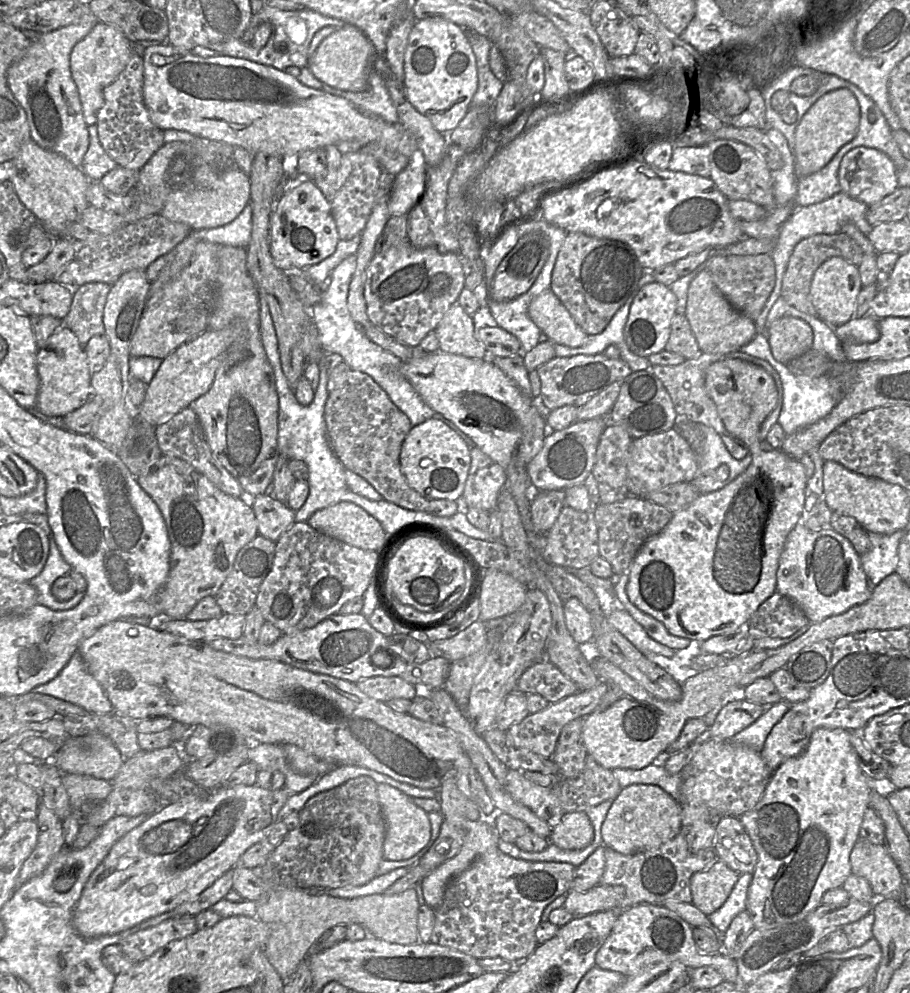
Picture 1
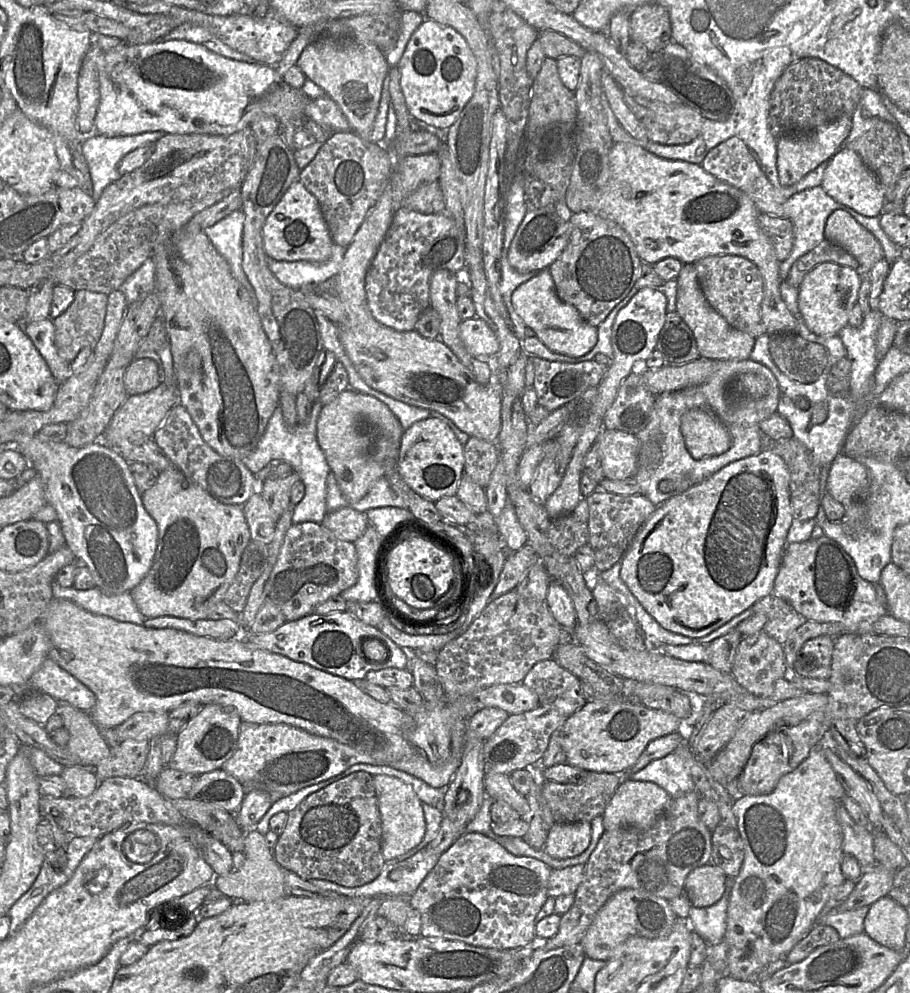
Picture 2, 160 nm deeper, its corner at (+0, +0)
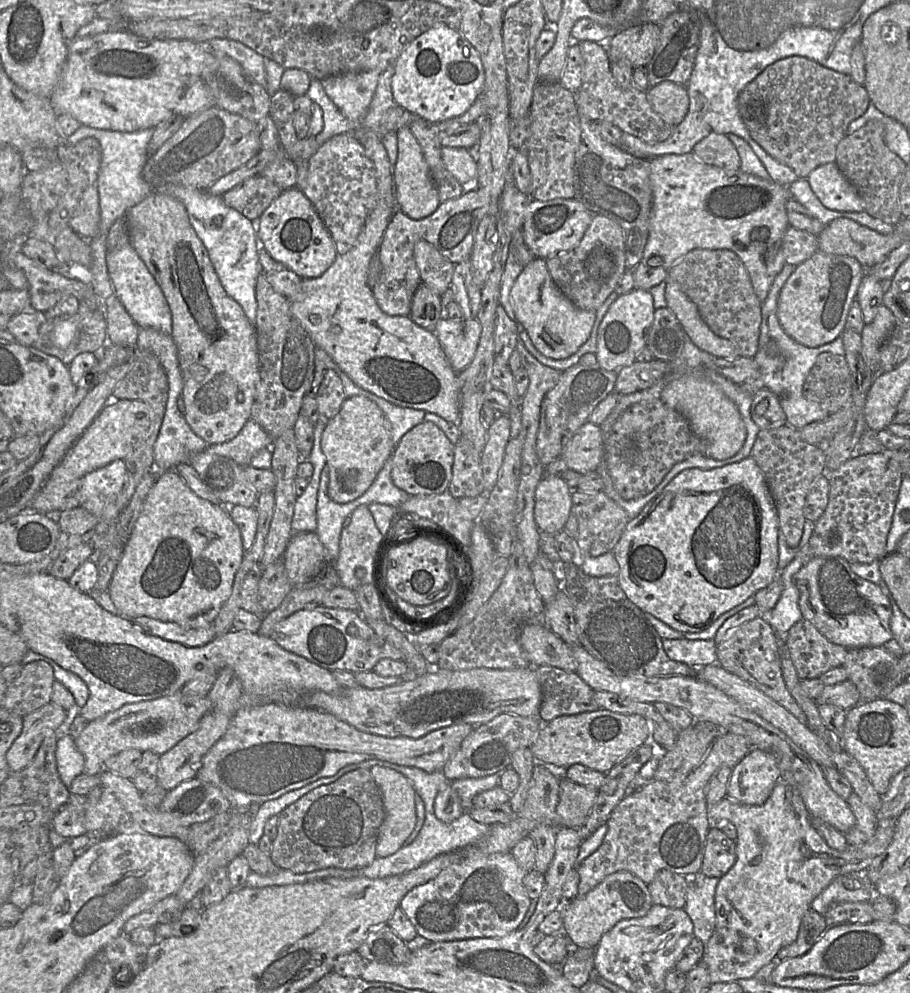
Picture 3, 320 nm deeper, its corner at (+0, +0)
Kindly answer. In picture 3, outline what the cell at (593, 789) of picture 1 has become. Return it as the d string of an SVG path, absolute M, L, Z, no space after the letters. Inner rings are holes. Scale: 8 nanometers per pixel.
M561 778L559 802L556 807L558 828L578 829L582 826L595 803L599 790L587 788Z

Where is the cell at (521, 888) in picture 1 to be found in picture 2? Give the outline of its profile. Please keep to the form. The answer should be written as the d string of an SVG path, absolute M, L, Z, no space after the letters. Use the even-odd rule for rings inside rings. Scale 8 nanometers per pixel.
M464 833L459 836L447 851L440 855L437 863L421 882L416 891L407 898L411 907L416 909L421 916L421 932L420 937L424 938L440 938L447 940L461 941L469 945L492 948L496 950L510 950L520 946L534 944L537 942L535 934L536 916L541 907L548 898L547 884L551 868L544 862L526 856L514 856L504 849L497 842L480 833Z

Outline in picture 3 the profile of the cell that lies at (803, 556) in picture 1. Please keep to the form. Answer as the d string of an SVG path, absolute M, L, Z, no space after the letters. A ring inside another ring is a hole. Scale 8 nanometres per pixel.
M813 556L794 576L799 590L803 618L812 623L829 641L846 649L883 646L891 640L891 605L880 587L856 575L849 562L837 556Z

